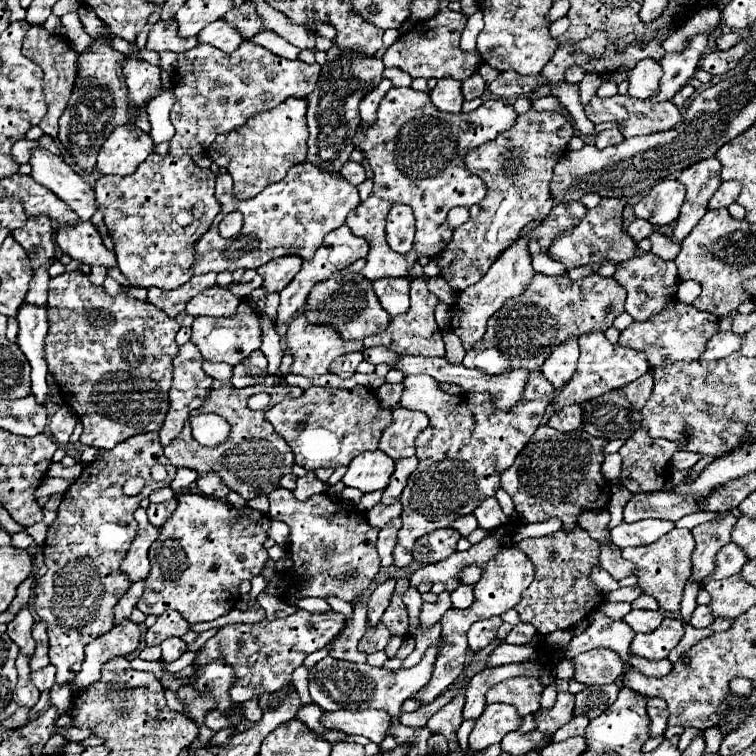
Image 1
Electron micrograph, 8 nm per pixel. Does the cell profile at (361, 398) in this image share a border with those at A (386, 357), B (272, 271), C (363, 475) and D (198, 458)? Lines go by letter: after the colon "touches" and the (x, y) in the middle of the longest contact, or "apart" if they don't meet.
A: apart
B: apart
C: touches (361, 453)
D: touches (280, 435)

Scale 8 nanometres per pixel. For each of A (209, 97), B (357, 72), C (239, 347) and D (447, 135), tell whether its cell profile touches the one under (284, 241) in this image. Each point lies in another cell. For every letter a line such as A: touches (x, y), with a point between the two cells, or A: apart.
A: apart
B: touches (320, 168)
C: apart
D: touches (350, 211)

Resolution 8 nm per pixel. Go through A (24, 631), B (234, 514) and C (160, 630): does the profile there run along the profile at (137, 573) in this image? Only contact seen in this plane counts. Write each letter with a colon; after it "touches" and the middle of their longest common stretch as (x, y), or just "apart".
A: apart
B: touches (148, 556)
C: apart

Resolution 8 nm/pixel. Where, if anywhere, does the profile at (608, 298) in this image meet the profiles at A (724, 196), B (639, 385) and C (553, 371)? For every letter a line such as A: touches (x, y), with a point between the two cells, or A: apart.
A: apart
B: apart
C: touches (555, 347)

